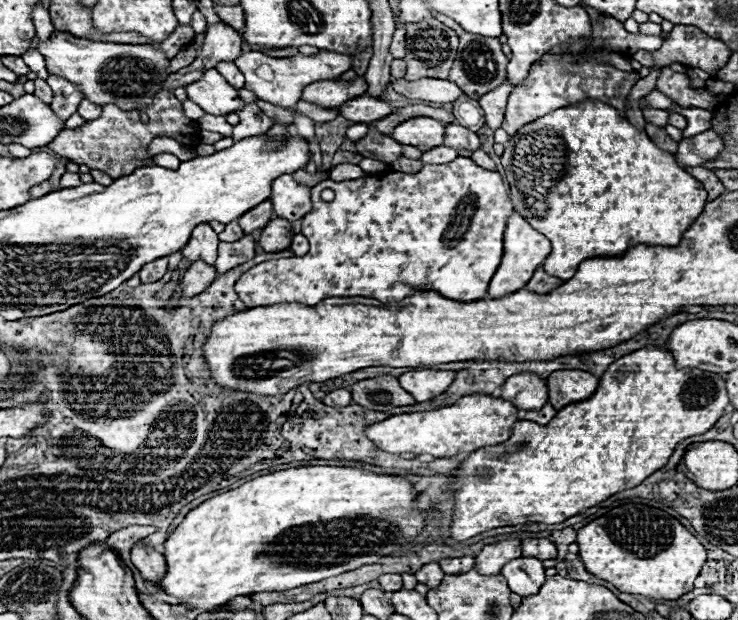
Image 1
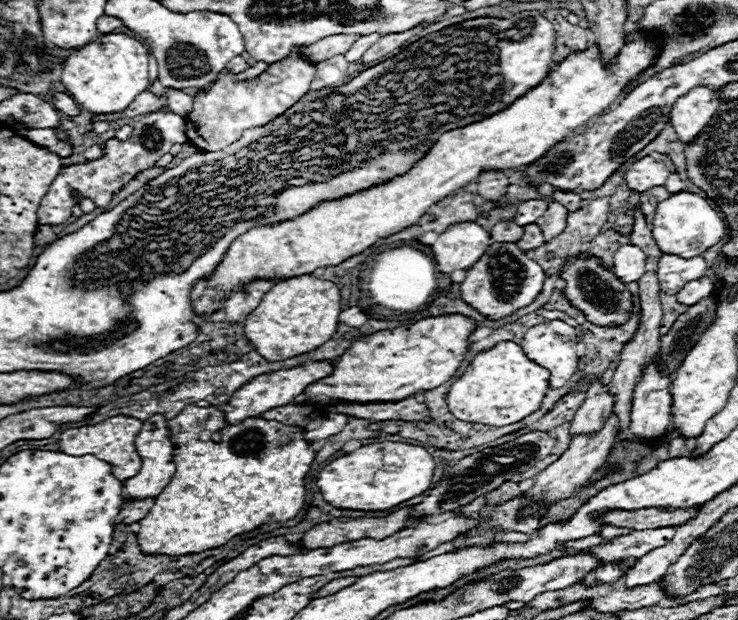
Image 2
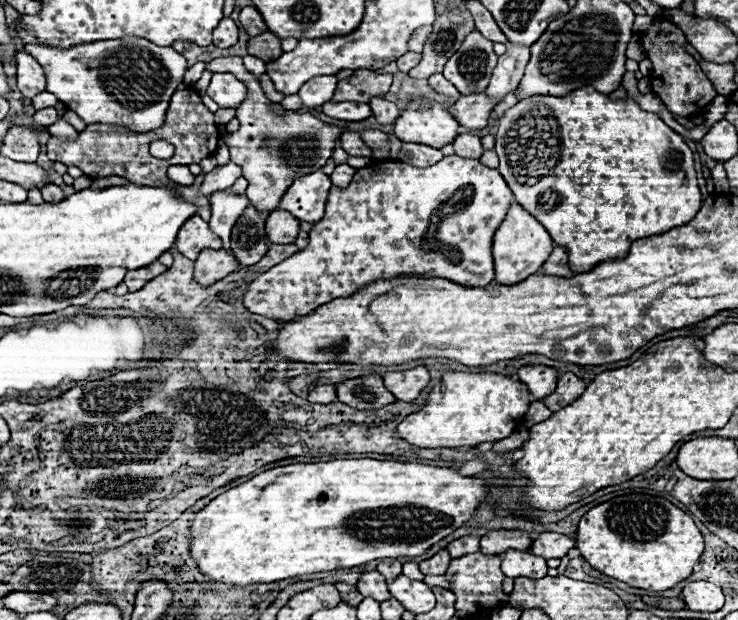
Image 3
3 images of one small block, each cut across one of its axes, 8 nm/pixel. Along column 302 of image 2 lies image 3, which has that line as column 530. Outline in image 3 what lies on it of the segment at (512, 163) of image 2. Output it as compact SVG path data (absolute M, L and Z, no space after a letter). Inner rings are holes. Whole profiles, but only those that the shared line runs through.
M512 204L498 226L492 242L492 256L494 256L494 278L500 284L514 284L522 282L524 278L538 272L538 268L546 262L550 252L554 250L554 240L546 232L546 228L536 222L532 214L528 214L520 204Z

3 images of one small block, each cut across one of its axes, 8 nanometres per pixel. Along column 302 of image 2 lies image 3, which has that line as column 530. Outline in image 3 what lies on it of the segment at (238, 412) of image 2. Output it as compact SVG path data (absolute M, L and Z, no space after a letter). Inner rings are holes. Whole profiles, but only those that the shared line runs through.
M524 366L518 370L518 378L520 382L524 382L528 386L528 390L542 400L544 396L552 394L556 390L556 382L558 382L558 372L550 366Z

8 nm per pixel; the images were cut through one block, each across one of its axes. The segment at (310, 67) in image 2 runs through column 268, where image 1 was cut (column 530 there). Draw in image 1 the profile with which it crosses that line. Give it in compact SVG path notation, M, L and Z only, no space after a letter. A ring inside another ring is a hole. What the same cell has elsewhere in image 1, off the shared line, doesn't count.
M568 44L568 56L562 56L562 60L542 58L536 64L532 64L524 82L520 82L520 86L516 86L508 98L508 110L506 110L504 124L506 124L506 132L510 136L514 136L520 126L548 114L550 110L564 108L564 106L582 102L586 98L608 102L620 114L624 114L626 96L630 94L632 86L636 84L638 74L622 72L622 70L610 66L608 62L598 62L598 60L592 62L590 58L576 62L576 58L572 56L576 52L578 52L578 44Z

